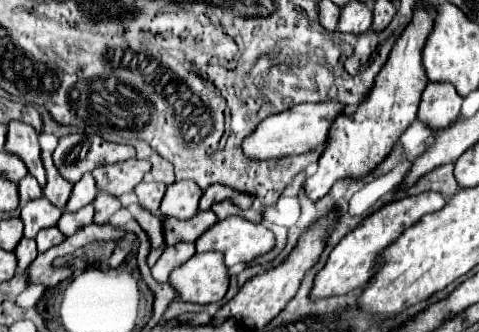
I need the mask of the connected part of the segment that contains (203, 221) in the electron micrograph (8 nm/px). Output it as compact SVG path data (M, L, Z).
M211 209L199 211L189 221L173 219L173 217L161 217L165 221L165 245L175 245L177 241L195 241L203 231L209 229L217 221L215 213Z

